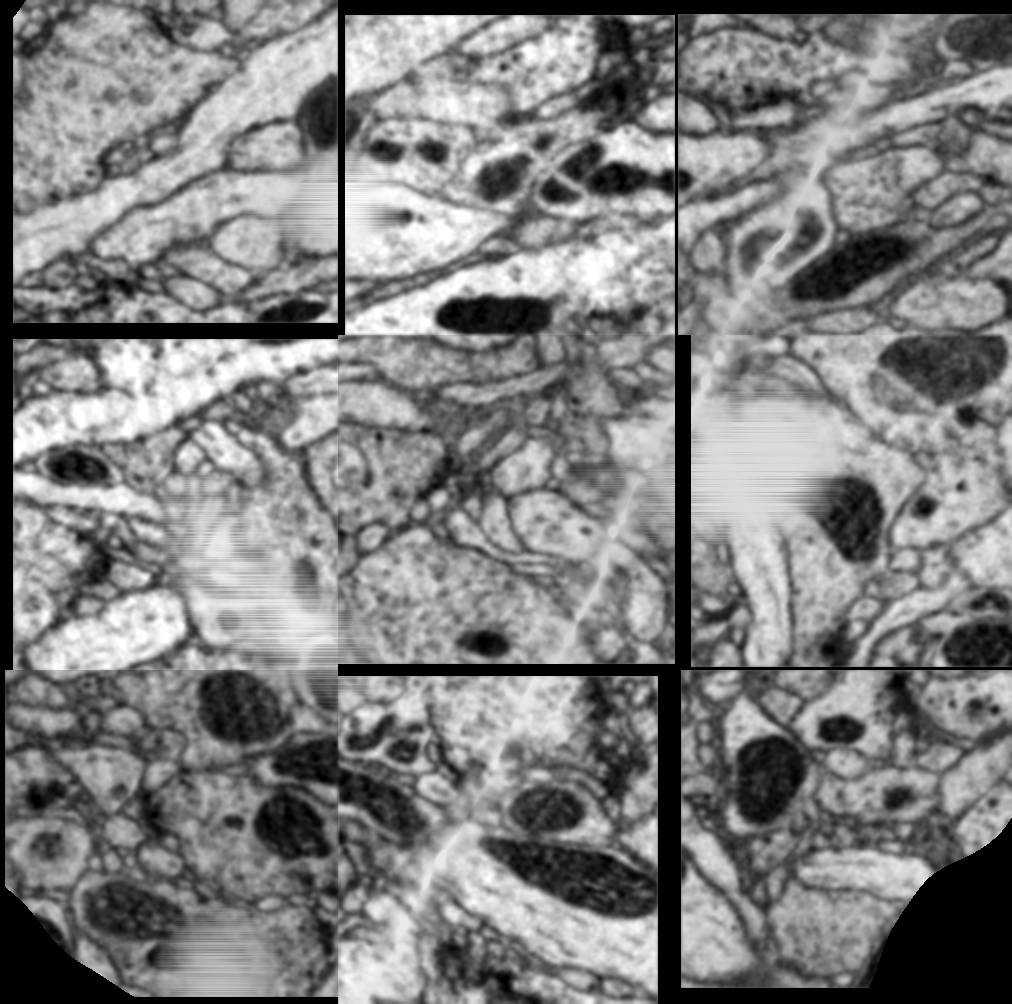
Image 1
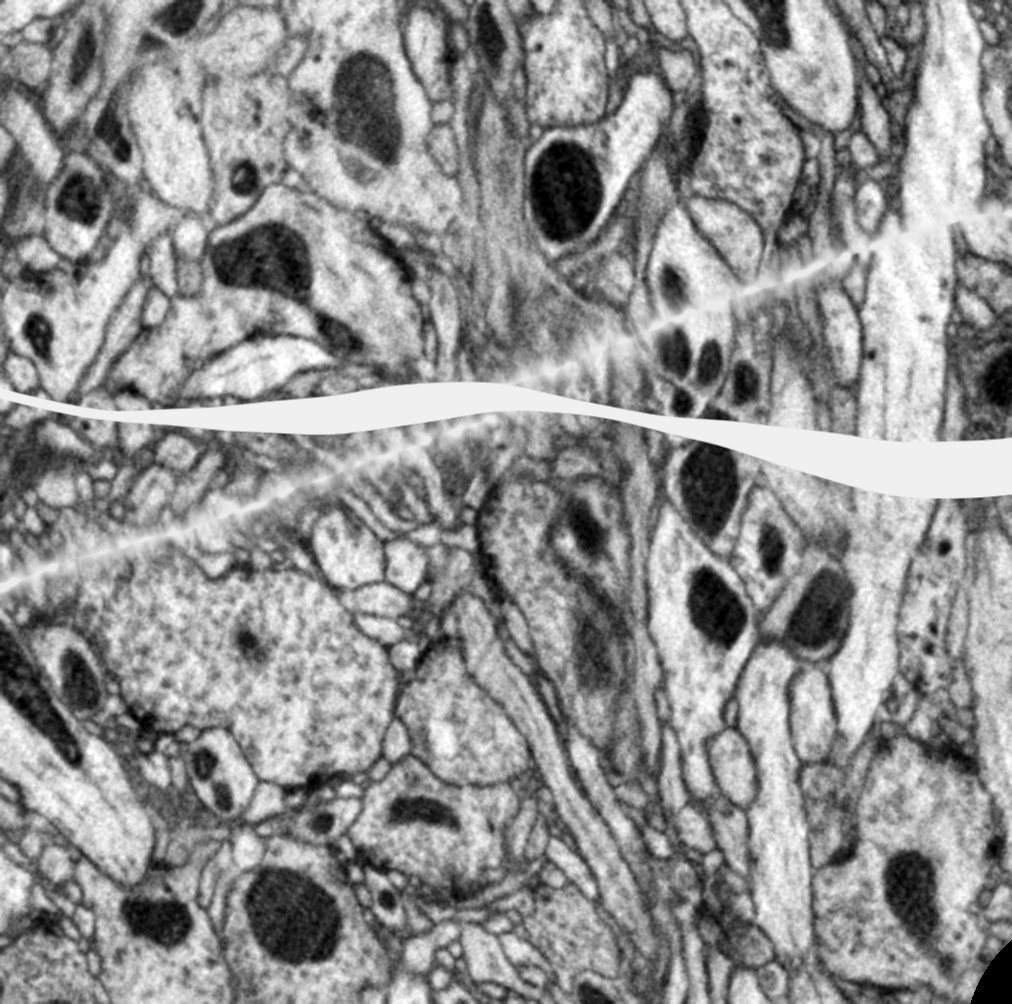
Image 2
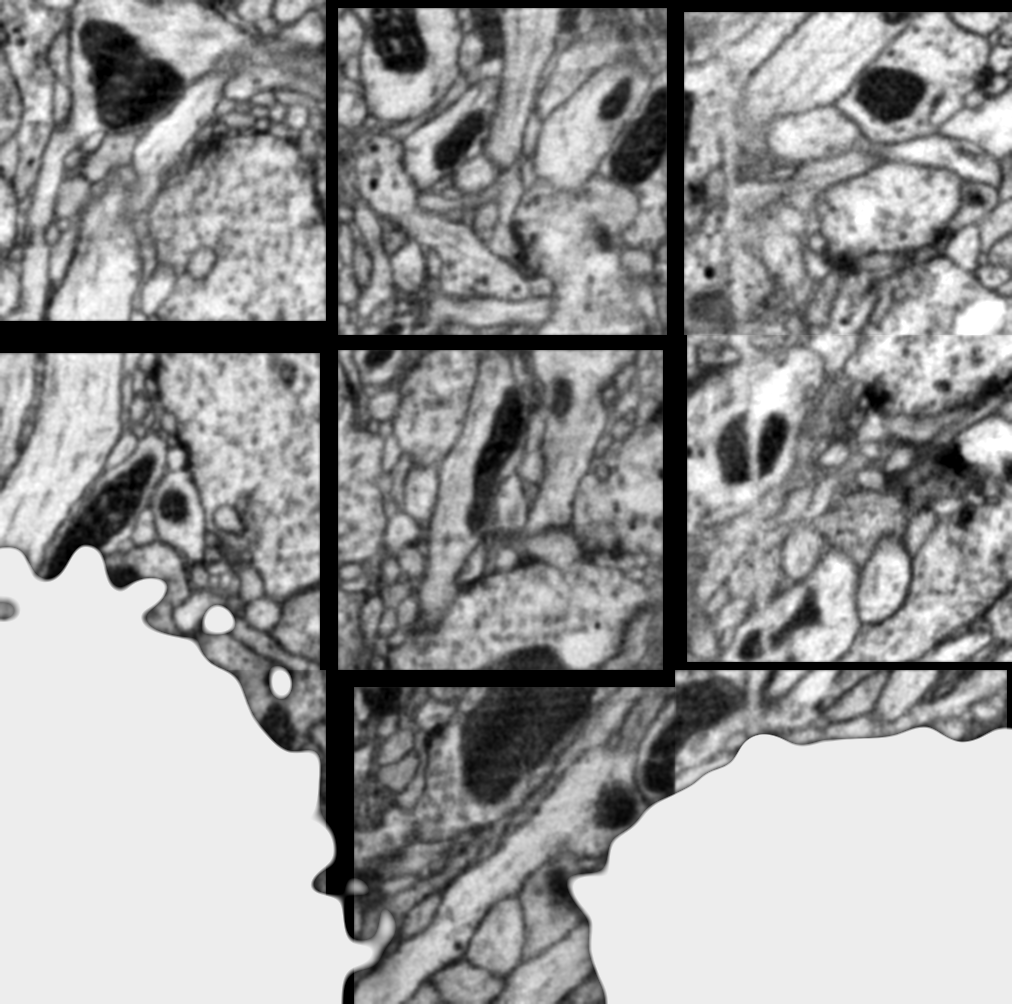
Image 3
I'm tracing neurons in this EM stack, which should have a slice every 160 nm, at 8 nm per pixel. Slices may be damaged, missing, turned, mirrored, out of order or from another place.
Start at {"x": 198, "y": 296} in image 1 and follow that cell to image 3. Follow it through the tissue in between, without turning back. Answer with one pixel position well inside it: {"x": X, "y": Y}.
{"x": 416, "y": 920}

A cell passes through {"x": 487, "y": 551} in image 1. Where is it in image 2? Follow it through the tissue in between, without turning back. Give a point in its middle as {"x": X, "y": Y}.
{"x": 386, "y": 632}

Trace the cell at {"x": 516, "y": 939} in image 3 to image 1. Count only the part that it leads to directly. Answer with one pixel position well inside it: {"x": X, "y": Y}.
{"x": 253, "y": 244}

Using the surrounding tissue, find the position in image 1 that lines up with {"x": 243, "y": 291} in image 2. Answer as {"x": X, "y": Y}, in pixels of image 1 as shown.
{"x": 830, "y": 544}

